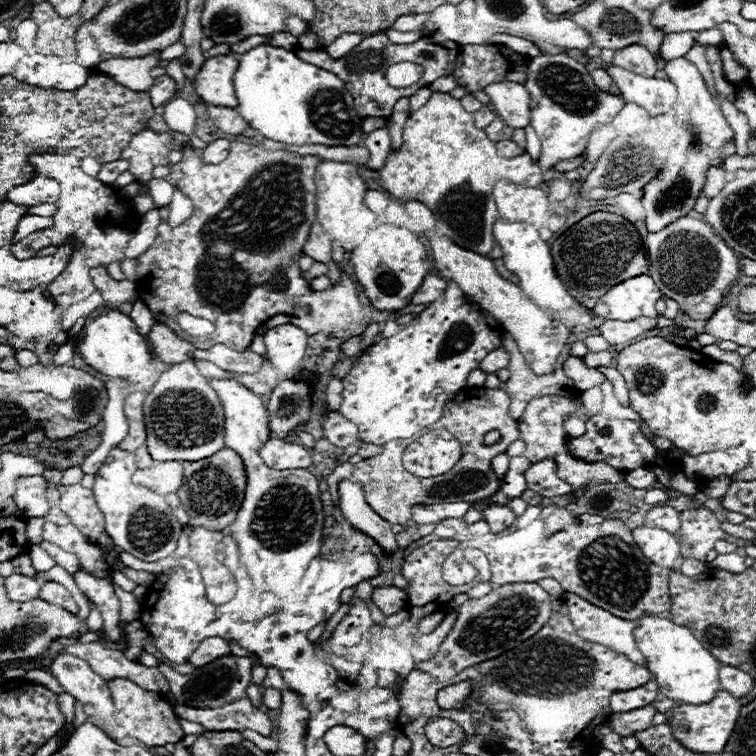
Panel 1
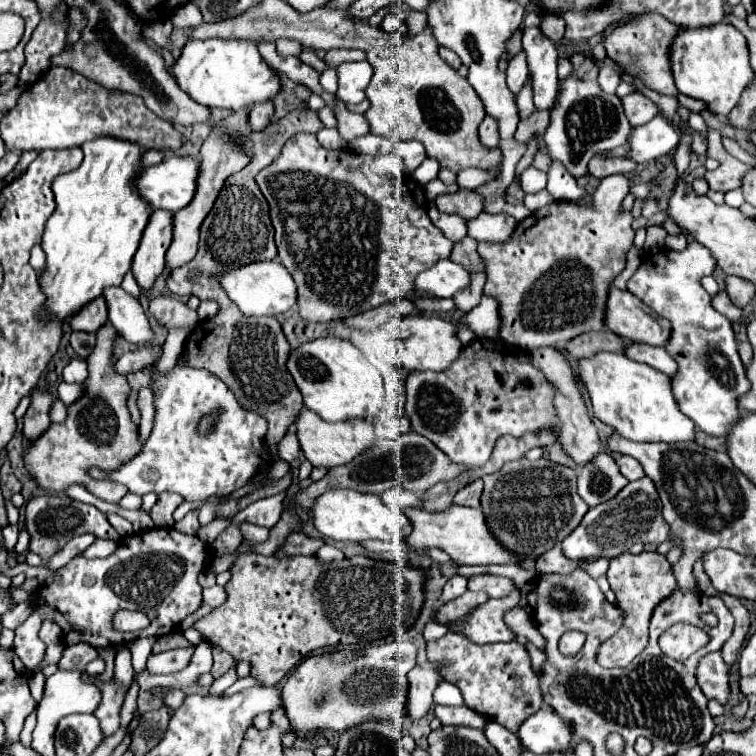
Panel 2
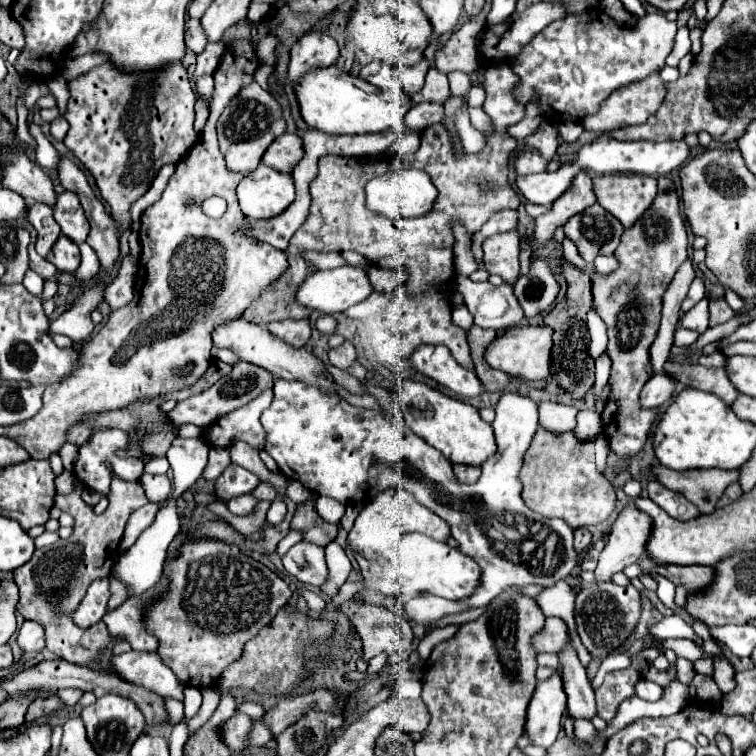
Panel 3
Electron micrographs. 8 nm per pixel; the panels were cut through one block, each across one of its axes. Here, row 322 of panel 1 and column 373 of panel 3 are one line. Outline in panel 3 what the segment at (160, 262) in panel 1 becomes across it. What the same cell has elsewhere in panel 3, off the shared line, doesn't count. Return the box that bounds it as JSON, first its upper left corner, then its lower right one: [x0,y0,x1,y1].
[286,64,558,370]

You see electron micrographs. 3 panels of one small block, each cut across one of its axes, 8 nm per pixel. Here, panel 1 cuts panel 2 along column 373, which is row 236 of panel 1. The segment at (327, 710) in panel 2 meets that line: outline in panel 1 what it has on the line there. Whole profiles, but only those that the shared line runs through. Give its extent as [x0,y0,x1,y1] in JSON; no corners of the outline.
[646,216,740,320]

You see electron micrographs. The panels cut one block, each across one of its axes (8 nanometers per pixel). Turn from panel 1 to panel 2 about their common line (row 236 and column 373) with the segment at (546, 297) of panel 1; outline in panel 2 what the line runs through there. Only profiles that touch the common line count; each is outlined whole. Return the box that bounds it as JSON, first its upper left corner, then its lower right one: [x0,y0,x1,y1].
[310,490,412,542]

